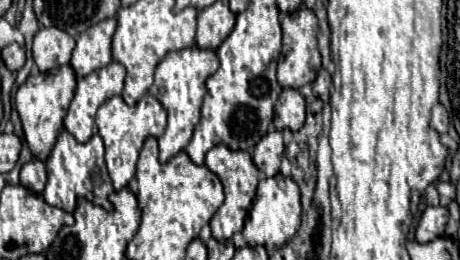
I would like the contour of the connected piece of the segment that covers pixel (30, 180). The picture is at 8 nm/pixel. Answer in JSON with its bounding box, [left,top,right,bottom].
[20,158,46,194]

